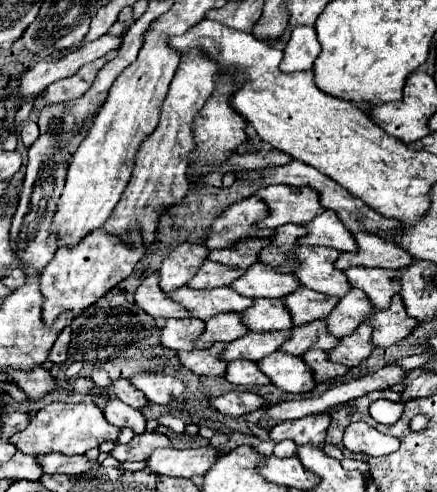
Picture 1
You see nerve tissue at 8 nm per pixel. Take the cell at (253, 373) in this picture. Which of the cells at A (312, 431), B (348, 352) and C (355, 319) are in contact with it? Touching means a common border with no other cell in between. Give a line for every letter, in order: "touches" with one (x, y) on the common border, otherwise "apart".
A: apart
B: apart
C: apart

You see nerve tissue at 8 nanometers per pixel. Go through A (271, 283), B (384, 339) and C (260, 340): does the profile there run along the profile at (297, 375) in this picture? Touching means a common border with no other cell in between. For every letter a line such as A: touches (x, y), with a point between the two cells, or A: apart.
A: apart
B: apart
C: touches (267, 355)

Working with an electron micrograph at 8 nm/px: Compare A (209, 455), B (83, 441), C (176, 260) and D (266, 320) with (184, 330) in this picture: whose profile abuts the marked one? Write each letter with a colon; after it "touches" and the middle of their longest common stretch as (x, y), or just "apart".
A: apart
B: apart
C: apart
D: apart

